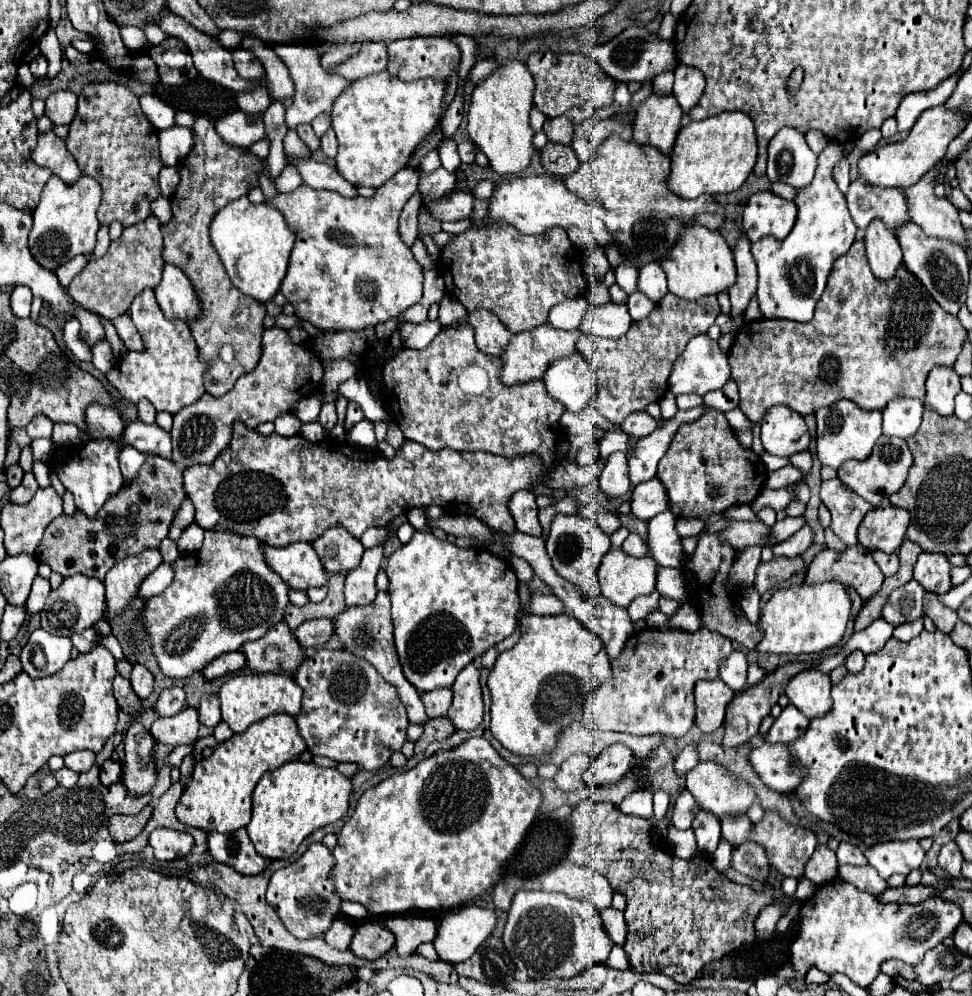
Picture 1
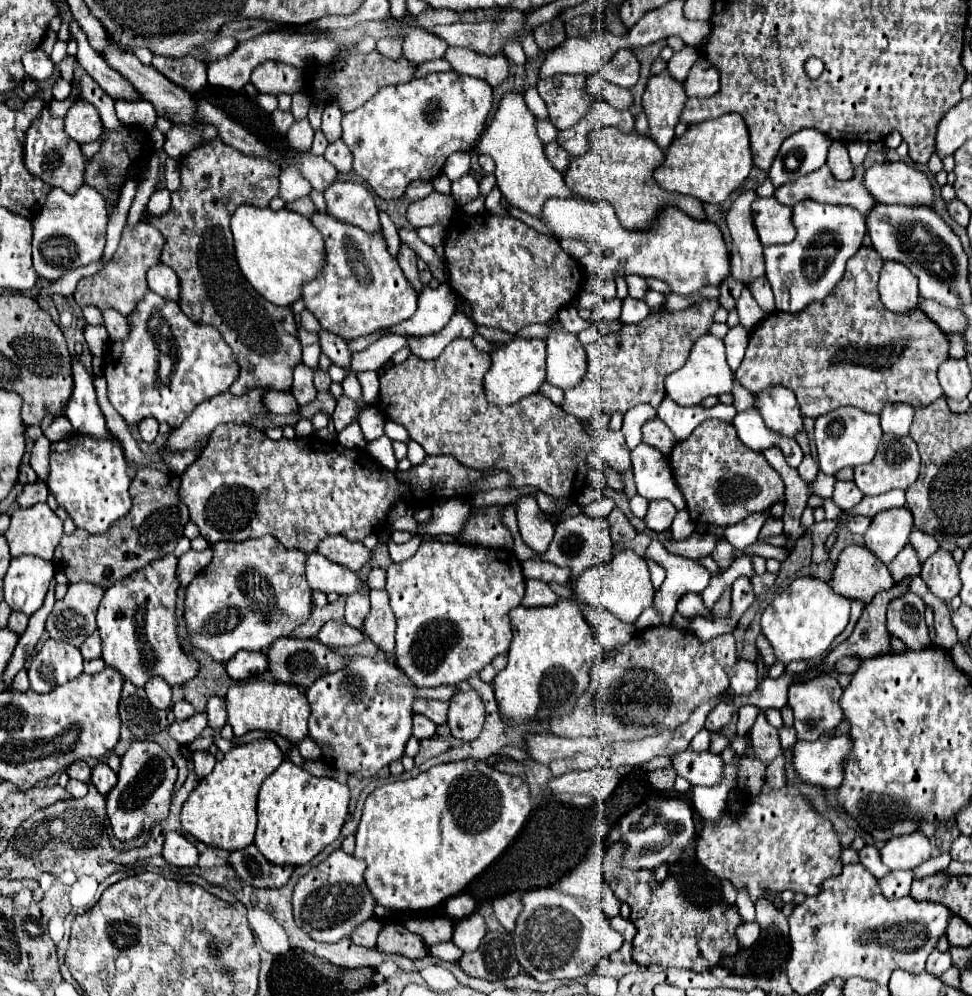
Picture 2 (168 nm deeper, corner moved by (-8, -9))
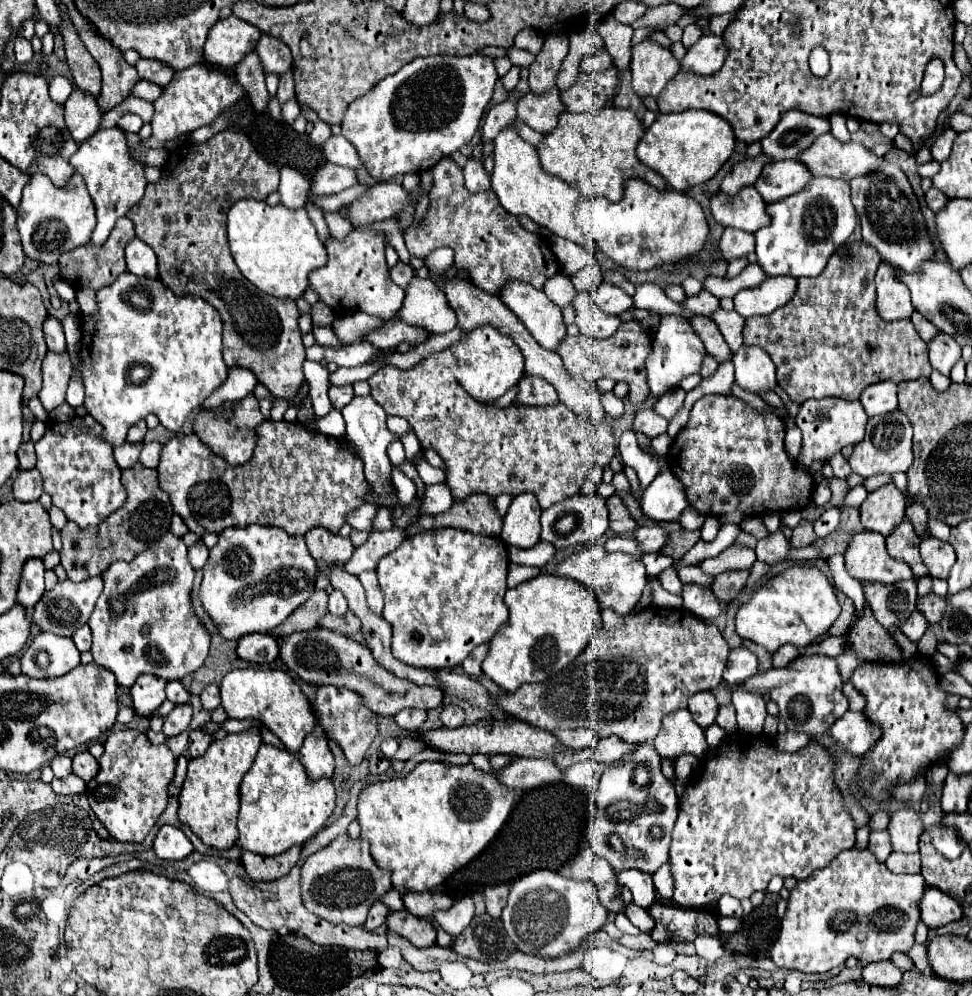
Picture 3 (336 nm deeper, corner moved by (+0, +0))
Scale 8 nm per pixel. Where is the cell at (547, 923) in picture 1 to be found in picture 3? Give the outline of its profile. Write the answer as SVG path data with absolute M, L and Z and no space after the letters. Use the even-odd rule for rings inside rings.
M541 869L513 883L509 903L503 909L503 923L519 951L541 959L557 959L575 951L591 933L603 929L609 923L609 915L599 903L597 889L591 881L575 881Z

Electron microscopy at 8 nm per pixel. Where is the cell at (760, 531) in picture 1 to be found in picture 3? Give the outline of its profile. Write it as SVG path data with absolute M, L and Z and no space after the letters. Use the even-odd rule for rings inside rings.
M655 525L655 527L639 527L637 529L637 541L643 549L643 553L659 553L669 543L669 531Z

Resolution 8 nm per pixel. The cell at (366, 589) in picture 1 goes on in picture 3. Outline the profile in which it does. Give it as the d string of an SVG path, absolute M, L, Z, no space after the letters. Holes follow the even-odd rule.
M333 591L329 595L329 613L337 615L337 617L343 617L347 613L347 599L343 597L343 593Z

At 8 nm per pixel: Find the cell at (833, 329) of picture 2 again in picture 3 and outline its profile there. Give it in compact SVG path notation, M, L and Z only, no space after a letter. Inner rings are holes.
M855 241L839 247L827 263L827 269L819 277L797 279L795 295L789 303L775 309L767 317L751 317L745 321L743 345L759 345L771 357L777 367L777 381L781 389L795 403L805 403L807 399L841 397L845 401L859 401L865 387L881 381L909 381L917 377L929 377L929 349L919 337L911 319L883 321L875 307L875 285L873 277L881 263L879 253L865 241Z

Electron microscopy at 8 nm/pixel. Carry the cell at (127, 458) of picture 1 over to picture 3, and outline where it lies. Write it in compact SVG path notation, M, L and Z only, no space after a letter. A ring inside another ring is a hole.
M47 317L47 325L45 325L45 341L47 341L47 347L51 351L67 351L67 343L65 343L65 333L63 333L63 327L61 323L55 319L55 317Z

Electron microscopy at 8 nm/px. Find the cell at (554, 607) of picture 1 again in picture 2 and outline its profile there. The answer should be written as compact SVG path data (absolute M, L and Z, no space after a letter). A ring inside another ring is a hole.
M527 580L525 582L525 596L523 596L523 606L551 606L559 600L559 596L549 590L545 582L539 580Z

